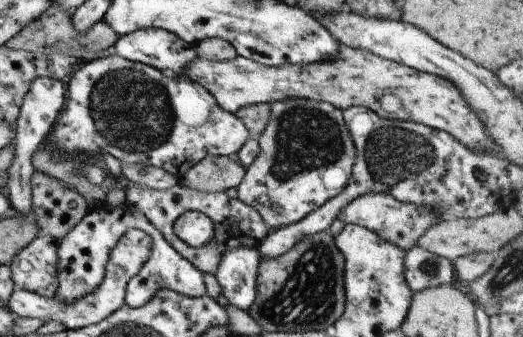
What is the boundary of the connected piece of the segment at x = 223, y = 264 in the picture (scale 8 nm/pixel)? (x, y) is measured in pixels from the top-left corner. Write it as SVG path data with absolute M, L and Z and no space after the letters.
M242 246L222 254L214 277L230 304L246 311L253 305L260 260L257 247Z

